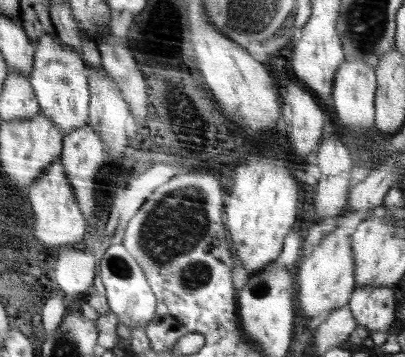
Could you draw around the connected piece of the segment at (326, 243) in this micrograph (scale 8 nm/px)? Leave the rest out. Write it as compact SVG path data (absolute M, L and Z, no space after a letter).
M337 226L321 238L319 245L313 248L311 256L298 264L297 285L299 285L299 306L302 317L311 319L323 311L348 305L352 293L357 288L355 280L356 262L353 254L351 235L343 227Z

